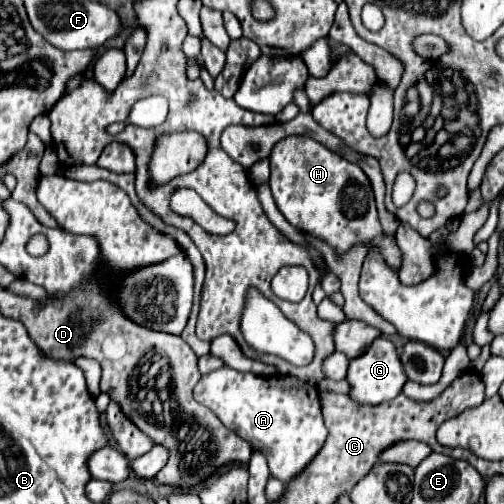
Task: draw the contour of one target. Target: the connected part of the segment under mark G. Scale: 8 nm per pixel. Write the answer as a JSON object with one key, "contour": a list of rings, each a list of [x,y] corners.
{"contour":[[[379,337],[373,341],[373,347],[369,347],[369,351],[365,355],[361,355],[349,363],[347,381],[353,387],[351,397],[355,401],[359,401],[359,403],[383,403],[383,401],[395,399],[401,393],[403,385],[407,383],[407,375],[403,373],[399,353],[395,353],[395,345],[389,339]]]}

